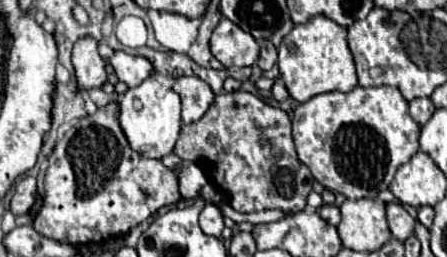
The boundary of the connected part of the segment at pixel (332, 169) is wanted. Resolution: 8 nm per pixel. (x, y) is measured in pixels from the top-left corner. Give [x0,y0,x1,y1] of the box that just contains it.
[292,86,420,198]

